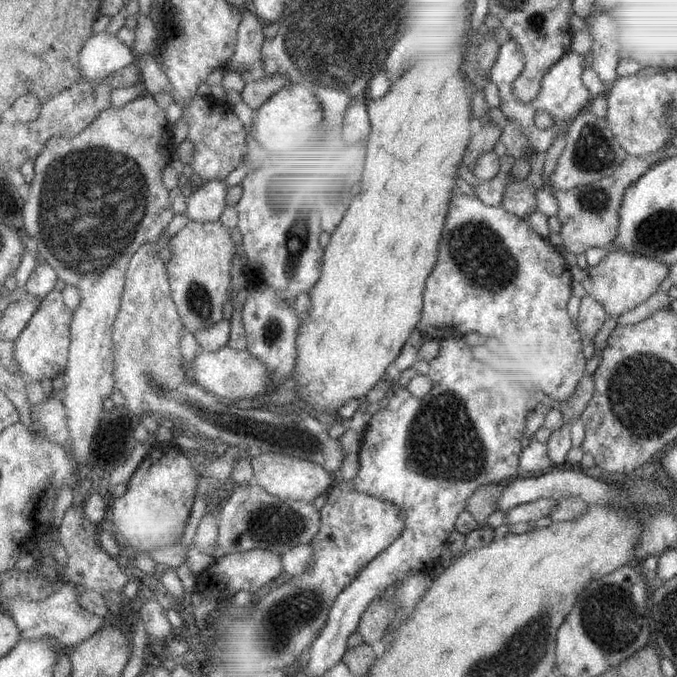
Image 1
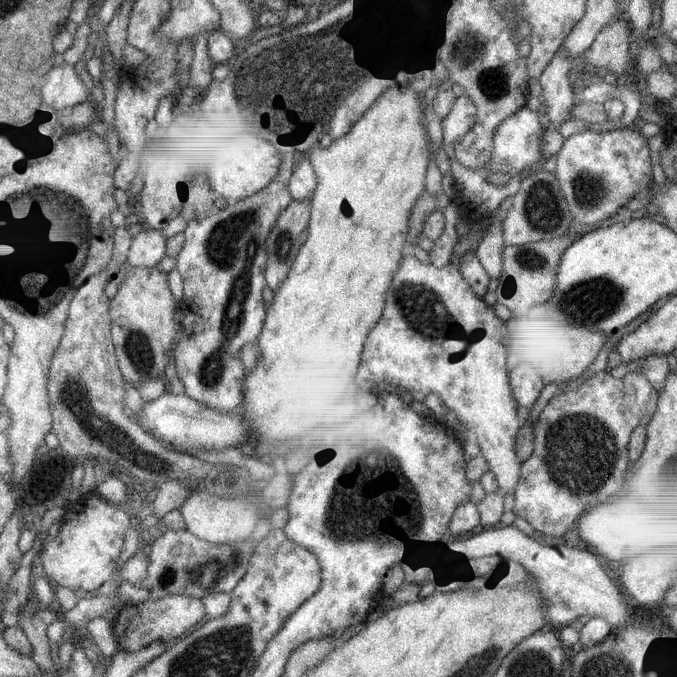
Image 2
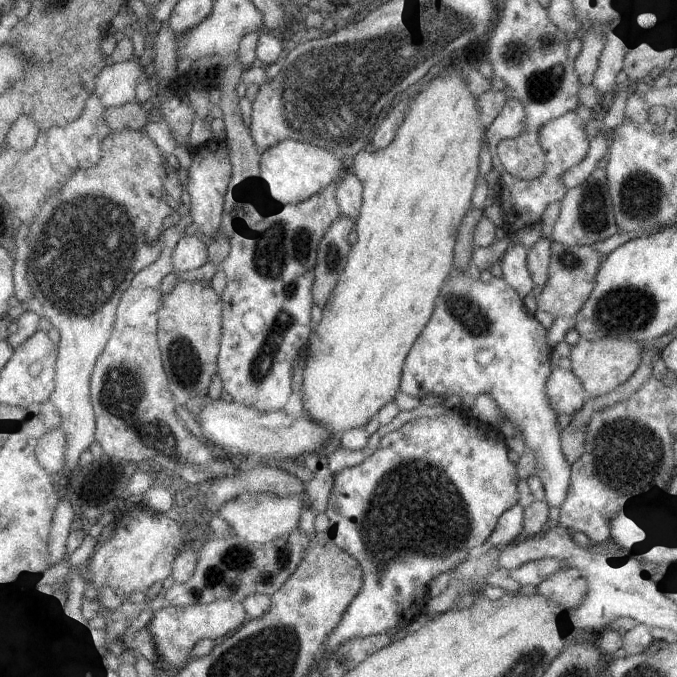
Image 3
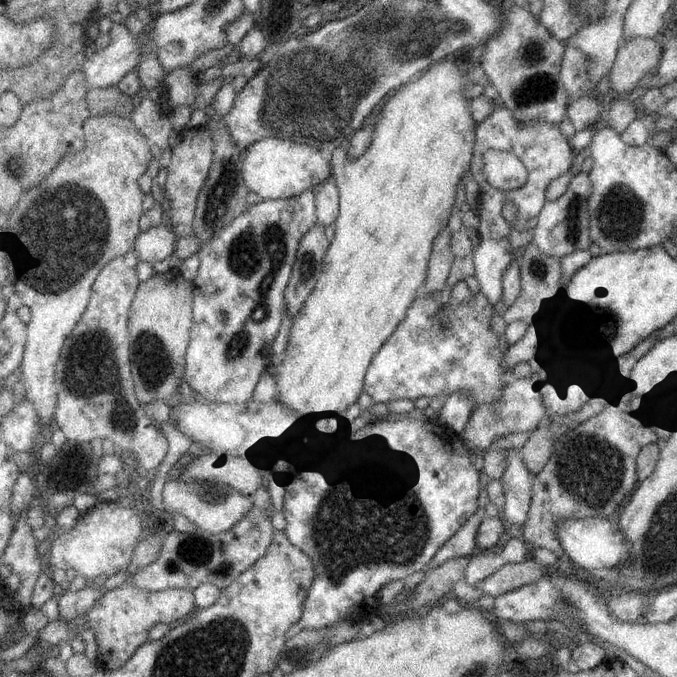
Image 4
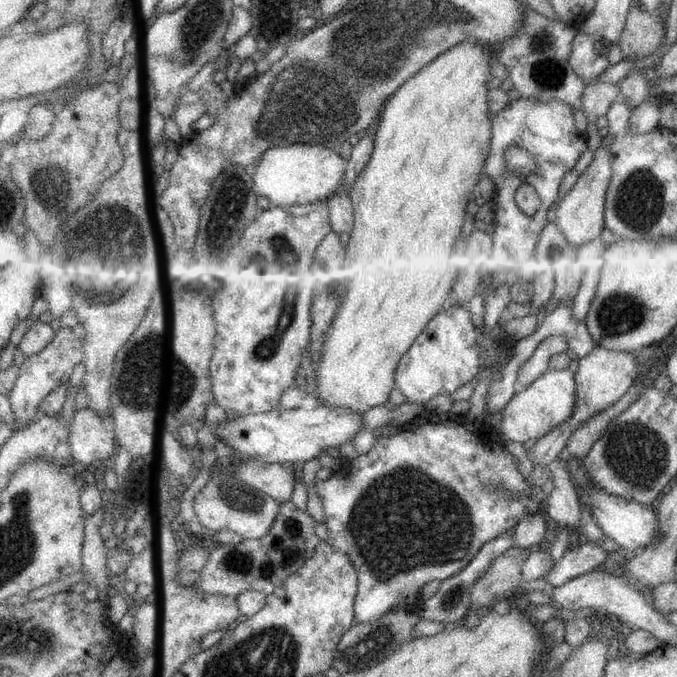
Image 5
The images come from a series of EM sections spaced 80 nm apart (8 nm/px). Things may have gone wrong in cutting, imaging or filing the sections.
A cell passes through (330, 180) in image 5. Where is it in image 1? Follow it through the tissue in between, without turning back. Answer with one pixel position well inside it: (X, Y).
(284, 124)

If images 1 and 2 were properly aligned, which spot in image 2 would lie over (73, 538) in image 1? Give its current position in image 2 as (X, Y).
(0, 574)

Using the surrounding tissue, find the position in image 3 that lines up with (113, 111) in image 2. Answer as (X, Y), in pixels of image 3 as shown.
(159, 114)

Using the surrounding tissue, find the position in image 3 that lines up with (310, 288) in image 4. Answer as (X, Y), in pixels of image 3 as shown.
(339, 290)

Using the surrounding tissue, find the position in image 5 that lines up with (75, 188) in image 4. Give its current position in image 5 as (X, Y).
(112, 203)

